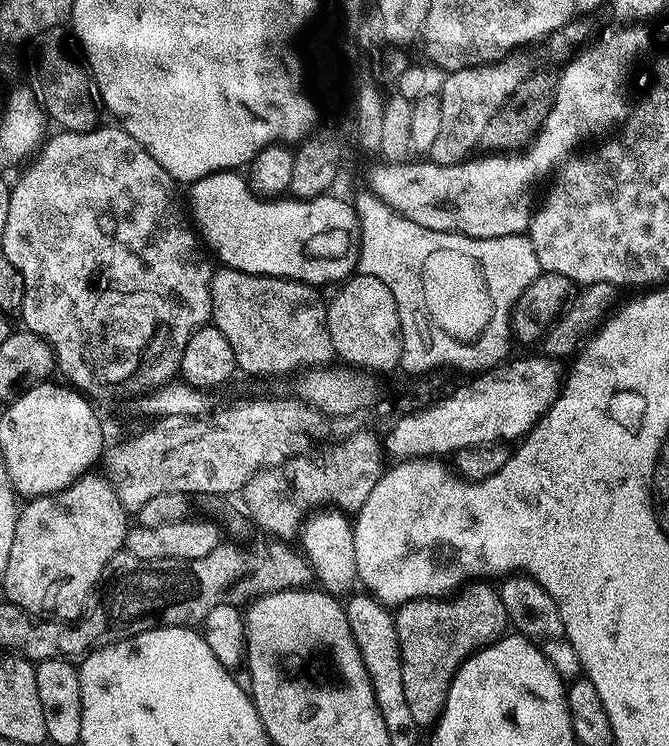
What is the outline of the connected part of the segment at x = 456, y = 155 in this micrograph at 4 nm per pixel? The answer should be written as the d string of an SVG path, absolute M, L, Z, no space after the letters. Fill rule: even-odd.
M495 63L491 64L475 64L473 68L463 68L462 70L458 70L457 72L449 72L445 75L444 85L442 86L442 90L439 94L440 101L440 109L442 110L442 123L438 126L438 134L434 134L434 138L427 145L428 148L428 156L427 159L431 161L433 164L462 164L465 160L469 159L473 155L472 147L477 147L477 144L480 141L480 135L482 134L482 130L484 129L484 124L497 112L497 110L502 107L502 105L507 101L508 97L512 94L512 89L517 88L520 85L521 77L519 75L516 76L516 72L512 68L500 68L504 66L497 66Z

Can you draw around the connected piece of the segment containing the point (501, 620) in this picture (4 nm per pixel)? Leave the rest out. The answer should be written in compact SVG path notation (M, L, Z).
M469 582L459 589L458 594L449 595L447 598L408 600L395 609L396 633L402 658L402 687L406 693L406 702L410 706L410 714L416 724L432 726L439 721L444 713L448 691L457 670L464 665L469 656L499 640L509 629L506 606L502 606L499 591L488 584L491 583Z

